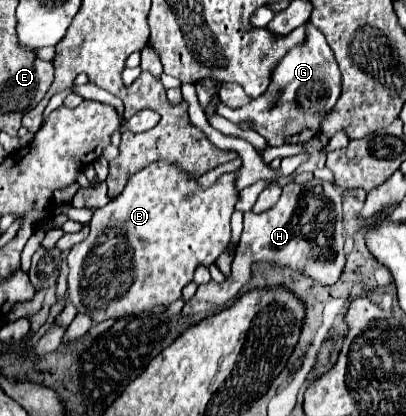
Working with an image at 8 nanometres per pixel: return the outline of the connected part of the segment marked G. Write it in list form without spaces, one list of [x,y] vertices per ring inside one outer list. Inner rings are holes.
[[[312,23],[306,25],[306,39],[302,45],[292,47],[282,61],[278,63],[276,71],[272,73],[270,89],[250,101],[242,109],[231,109],[218,101],[216,113],[233,123],[252,123],[252,129],[262,135],[268,147],[278,145],[296,145],[310,141],[320,131],[322,117],[336,105],[340,97],[340,71],[334,59],[332,49],[328,47],[320,29]],[[278,101],[274,107],[272,103]]]

